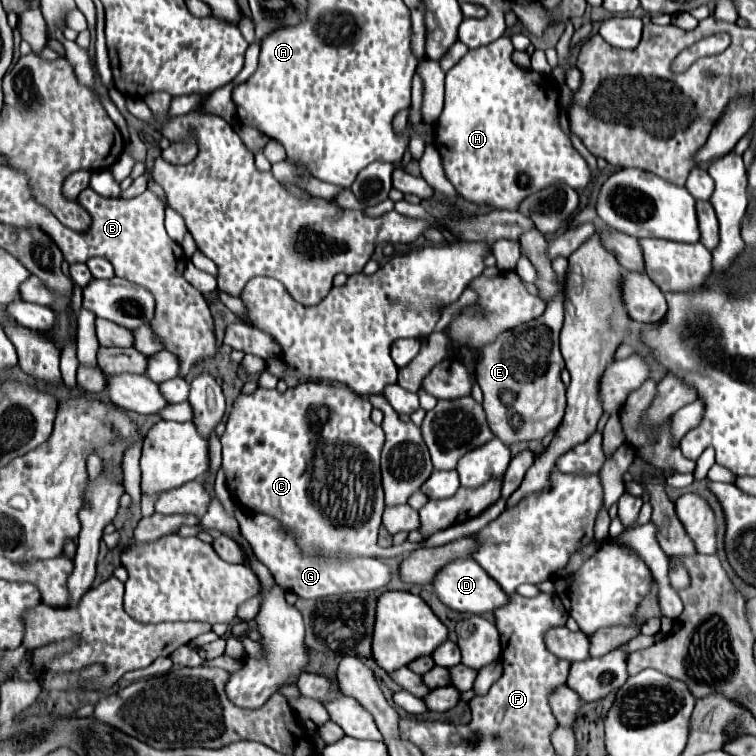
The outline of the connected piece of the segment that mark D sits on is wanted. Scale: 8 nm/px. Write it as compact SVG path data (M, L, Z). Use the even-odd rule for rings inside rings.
M473 558L451 560L437 574L439 576L435 576L435 580L433 580L433 590L435 590L437 598L451 610L483 614L483 612L493 612L495 608L501 608L509 600L509 596L503 590L499 590L499 584L495 584Z

